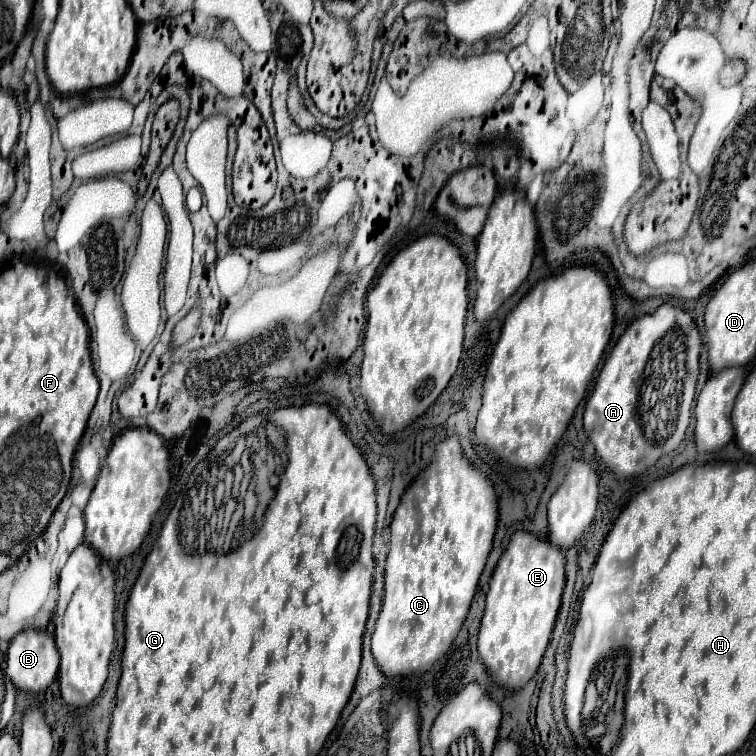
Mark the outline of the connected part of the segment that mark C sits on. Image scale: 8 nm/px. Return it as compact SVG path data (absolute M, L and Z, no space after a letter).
M446 437L436 445L430 465L402 495L390 525L390 553L384 573L386 587L382 611L372 635L372 655L384 675L396 677L428 671L448 651L468 615L478 579L492 549L496 523L498 499L492 483L464 457L458 437Z

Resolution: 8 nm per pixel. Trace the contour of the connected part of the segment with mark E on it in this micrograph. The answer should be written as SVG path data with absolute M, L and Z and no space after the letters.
M526 531L512 535L492 573L478 633L480 661L498 683L520 689L536 673L554 629L564 581L564 553L560 547Z

